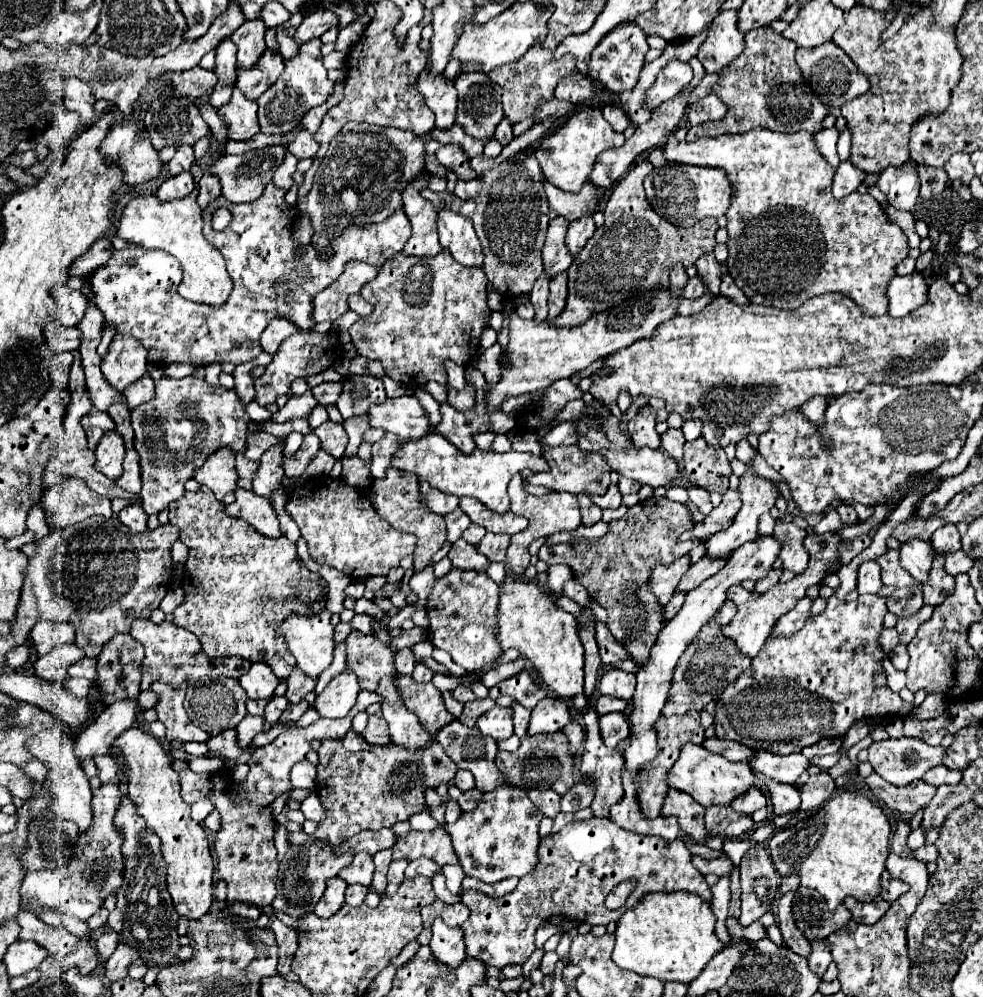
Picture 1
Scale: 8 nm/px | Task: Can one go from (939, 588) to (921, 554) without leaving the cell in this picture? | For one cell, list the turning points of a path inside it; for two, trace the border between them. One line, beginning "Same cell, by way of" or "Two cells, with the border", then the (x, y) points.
Two cells, with the border (920, 585), (925, 584), (925, 582), (927, 582), (928, 571), (932, 568), (932, 563), (935, 559), (935, 555)

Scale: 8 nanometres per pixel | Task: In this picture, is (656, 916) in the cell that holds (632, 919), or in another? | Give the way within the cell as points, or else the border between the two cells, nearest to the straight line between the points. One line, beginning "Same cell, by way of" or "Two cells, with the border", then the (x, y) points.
Same cell, by way of (650, 918)

